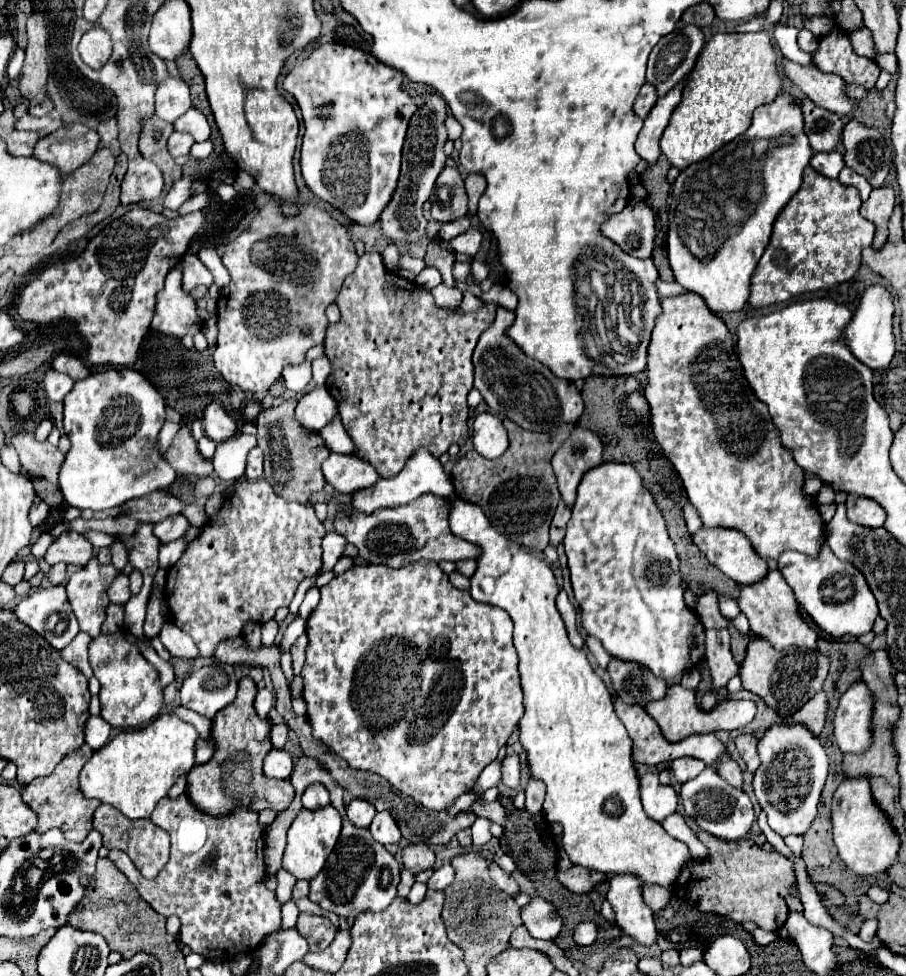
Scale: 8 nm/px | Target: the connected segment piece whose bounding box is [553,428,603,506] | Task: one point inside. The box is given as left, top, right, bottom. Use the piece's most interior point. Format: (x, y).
(582, 450)

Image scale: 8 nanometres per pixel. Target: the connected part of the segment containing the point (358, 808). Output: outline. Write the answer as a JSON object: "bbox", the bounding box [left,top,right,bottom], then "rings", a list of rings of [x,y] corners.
{"bbox":[347,798,377,828],"rings":[[[353,798],[353,800],[347,804],[347,818],[351,818],[351,822],[353,822],[355,826],[367,828],[375,814],[377,814],[377,810],[375,810],[369,802],[365,802],[365,800]]]}

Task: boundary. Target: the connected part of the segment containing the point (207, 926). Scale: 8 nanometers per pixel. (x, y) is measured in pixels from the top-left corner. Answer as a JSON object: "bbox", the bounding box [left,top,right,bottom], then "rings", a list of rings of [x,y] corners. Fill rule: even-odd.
{"bbox":[109,794,281,960],"rings":[[[181,794],[181,798],[171,800],[169,796],[161,798],[151,814],[151,822],[161,826],[171,836],[171,858],[167,866],[157,874],[157,878],[147,880],[141,876],[141,872],[135,868],[131,858],[119,850],[109,852],[109,860],[115,862],[115,866],[129,878],[129,882],[137,888],[139,896],[161,916],[179,916],[181,920],[181,942],[187,944],[193,952],[201,954],[203,958],[225,958],[231,960],[239,952],[253,952],[257,948],[257,942],[265,934],[271,934],[273,930],[281,928],[281,904],[275,896],[275,892],[269,892],[265,888],[265,862],[263,862],[263,830],[257,824],[257,812],[251,810],[237,810],[233,814],[227,814],[225,818],[213,818],[201,810],[197,810],[187,794]],[[197,820],[205,824],[205,844],[197,850]]]}

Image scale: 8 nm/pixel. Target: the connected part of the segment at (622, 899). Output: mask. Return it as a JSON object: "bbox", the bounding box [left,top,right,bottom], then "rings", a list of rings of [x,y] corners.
{"bbox":[607,878,657,946],"rings":[[[611,878],[607,900],[615,912],[617,926],[641,946],[657,944],[653,912],[641,898],[641,886],[633,878]]]}

